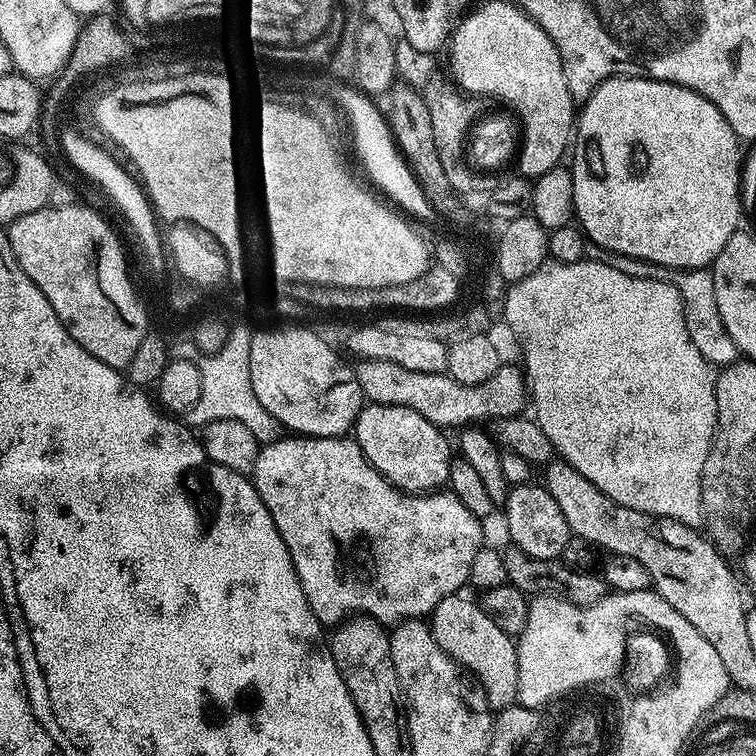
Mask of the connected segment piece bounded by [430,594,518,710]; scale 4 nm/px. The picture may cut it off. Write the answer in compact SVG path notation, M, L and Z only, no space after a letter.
M464 594L442 598L442 602L438 602L438 606L430 614L430 627L434 642L438 642L440 649L480 683L480 688L488 699L489 709L509 708L511 704L517 703L517 641L508 636L502 626L494 622L494 618L488 616L475 599L467 600Z

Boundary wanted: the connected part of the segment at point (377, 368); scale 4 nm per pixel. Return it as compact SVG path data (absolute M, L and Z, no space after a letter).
M361 359L357 364L360 365L354 368L356 381L360 383L361 393L371 403L406 406L422 414L426 422L435 424L441 430L460 430L473 422L482 422L478 420L519 416L530 404L530 389L525 373L508 362L501 363L500 369L489 380L474 386L460 384L453 376L442 372L418 374L418 370L406 370L406 366L398 366L394 362Z

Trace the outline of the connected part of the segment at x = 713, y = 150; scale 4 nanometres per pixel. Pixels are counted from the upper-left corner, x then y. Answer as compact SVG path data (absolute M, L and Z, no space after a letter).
M614 76L611 80L604 80L592 92L592 97L587 100L578 112L578 127L574 132L575 143L584 144L580 148L580 153L573 158L570 163L570 171L574 178L574 220L581 232L589 241L592 240L600 248L605 248L608 252L617 252L620 256L629 256L632 260L645 260L648 264L661 264L667 270L679 270L681 268L708 268L713 260L718 258L718 254L722 250L722 246L726 246L726 242L730 242L730 238L741 227L740 216L742 216L740 185L741 185L741 169L742 169L742 147L741 141L733 128L726 122L726 118L722 118L722 114L716 107L709 102L704 96L699 96L694 90L683 88L681 84L671 84L670 82L662 82L661 80L649 80L643 76Z

